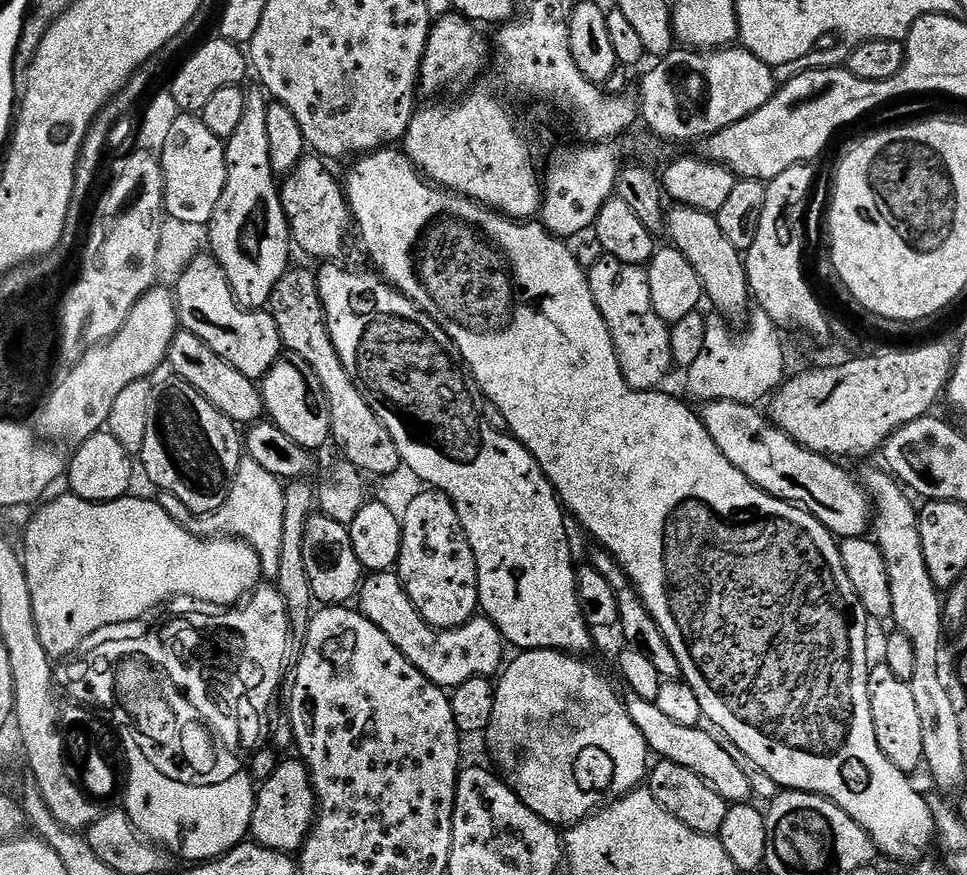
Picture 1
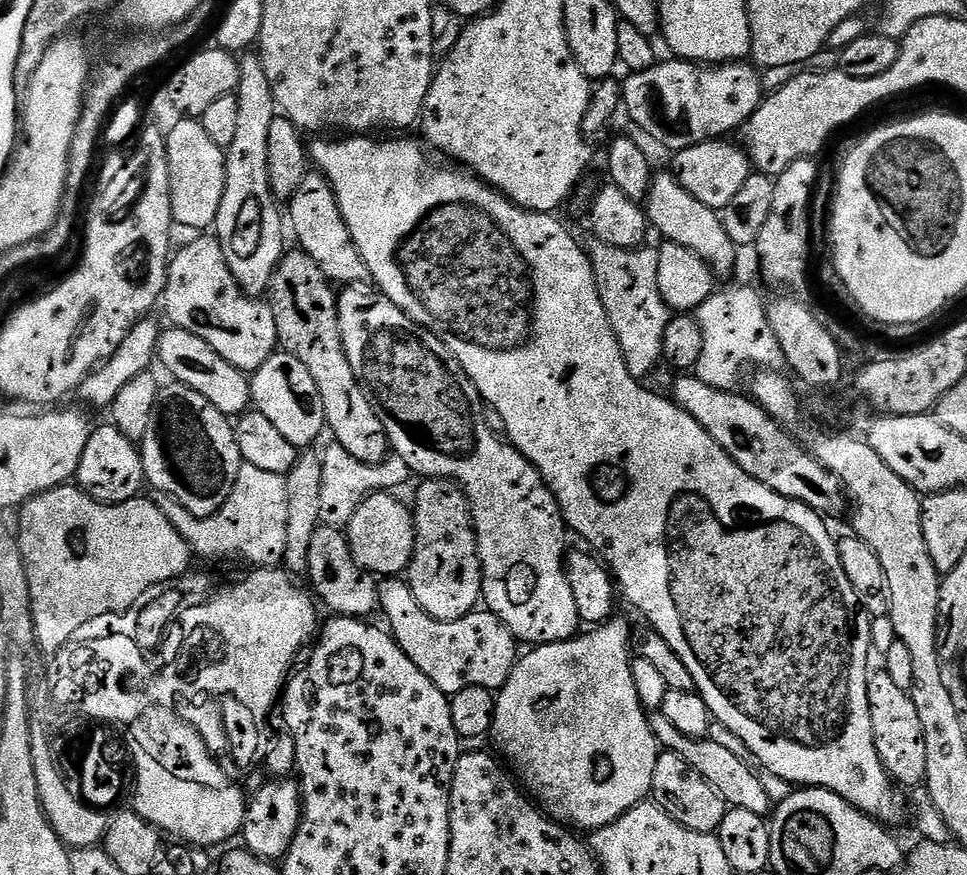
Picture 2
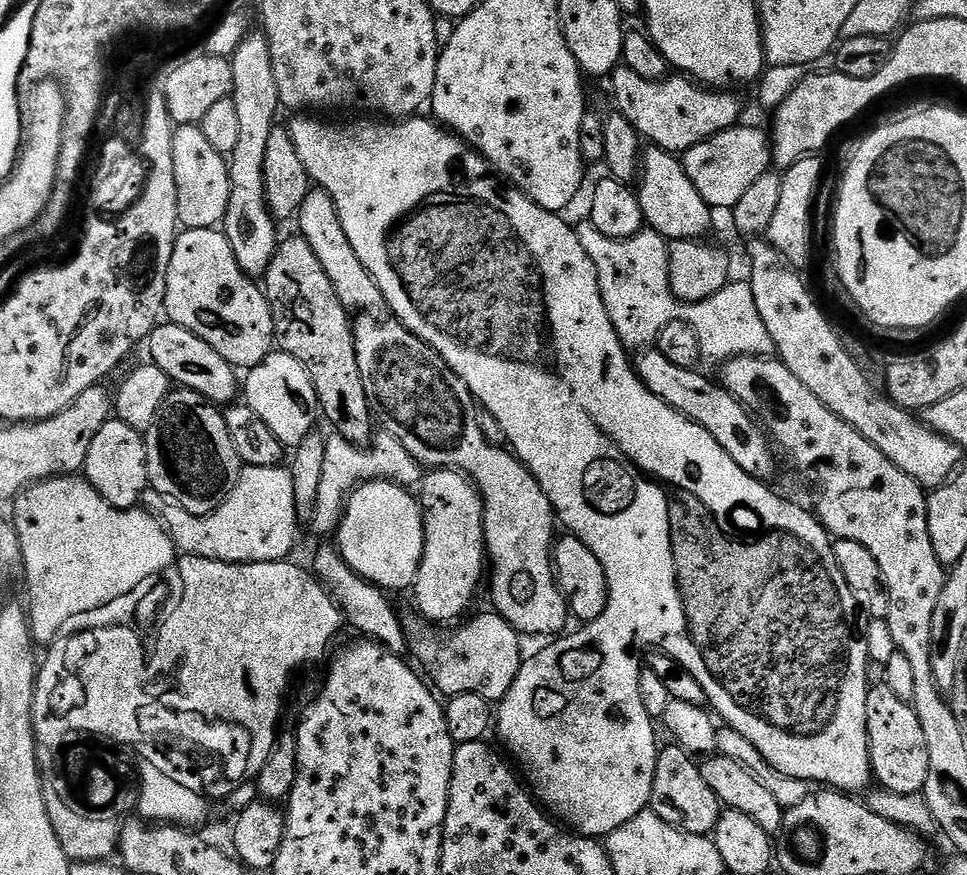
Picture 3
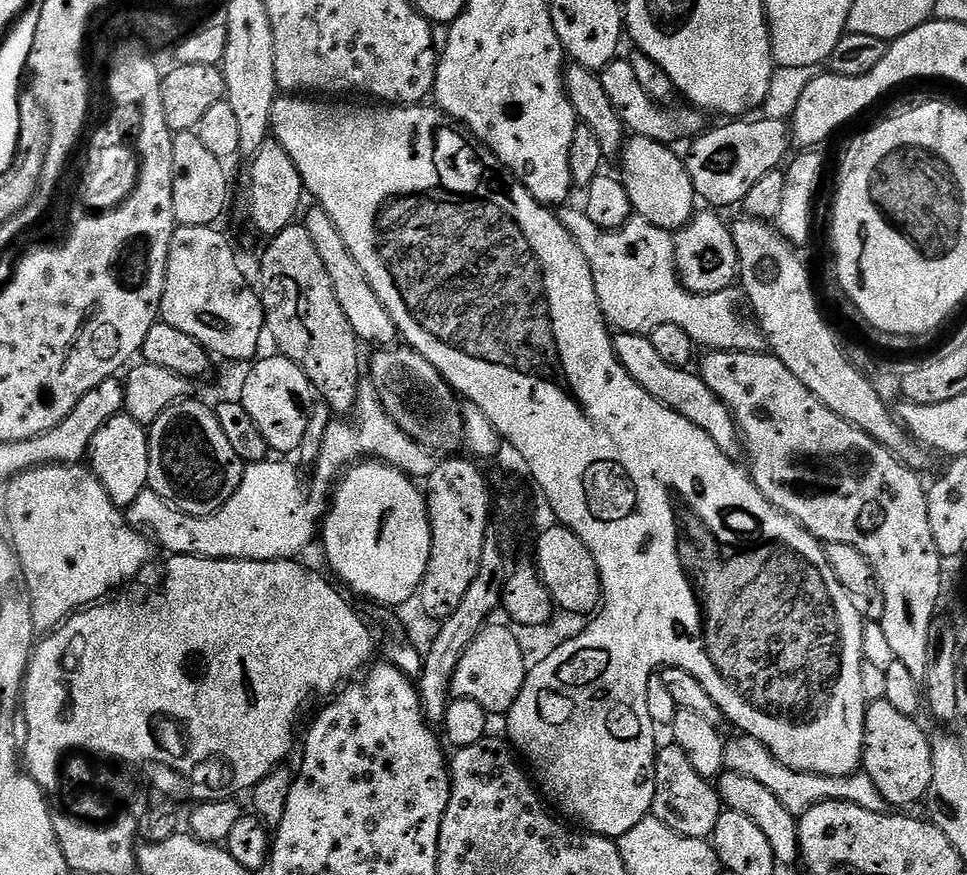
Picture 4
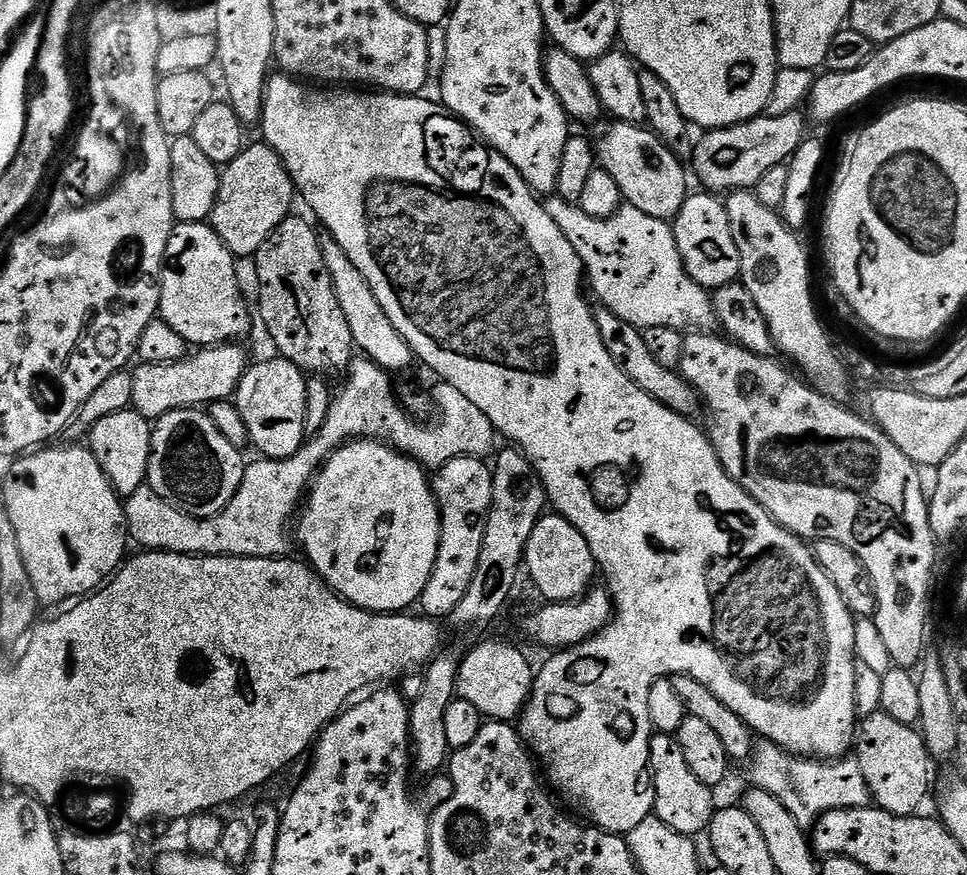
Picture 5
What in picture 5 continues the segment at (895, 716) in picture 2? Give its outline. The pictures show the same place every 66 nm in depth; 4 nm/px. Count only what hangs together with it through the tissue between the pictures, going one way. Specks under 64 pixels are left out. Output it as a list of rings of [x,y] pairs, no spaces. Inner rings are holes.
[[[871,712],[859,721],[854,741],[854,763],[862,770],[875,807],[895,816],[914,816],[928,796],[928,779],[934,761],[928,755],[924,737],[913,725],[890,718],[885,712]]]

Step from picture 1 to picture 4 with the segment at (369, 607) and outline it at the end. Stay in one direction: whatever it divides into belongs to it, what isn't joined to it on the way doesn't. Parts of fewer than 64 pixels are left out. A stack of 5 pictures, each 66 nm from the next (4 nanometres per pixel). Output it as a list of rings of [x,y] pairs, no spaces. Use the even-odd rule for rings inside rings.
[[[489,623],[481,630],[462,654],[458,668],[454,670],[452,696],[458,700],[470,698],[470,702],[478,702],[490,714],[506,714],[522,690],[530,664],[524,661],[524,648],[519,638],[496,623]]]

